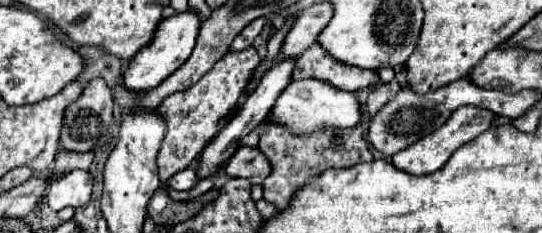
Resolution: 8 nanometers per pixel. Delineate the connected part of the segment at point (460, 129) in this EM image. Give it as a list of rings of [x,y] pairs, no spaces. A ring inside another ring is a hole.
[[[459,107],[449,119],[445,125],[441,125],[437,131],[425,135],[423,139],[415,141],[413,145],[397,151],[395,155],[391,155],[391,163],[401,169],[401,171],[409,171],[413,175],[429,175],[429,173],[435,173],[439,171],[449,159],[451,155],[465,143],[469,143],[473,137],[481,135],[483,131],[487,131],[489,127],[493,127],[493,121],[497,119],[499,115],[495,113],[489,113],[487,109],[481,109],[481,107]]]

